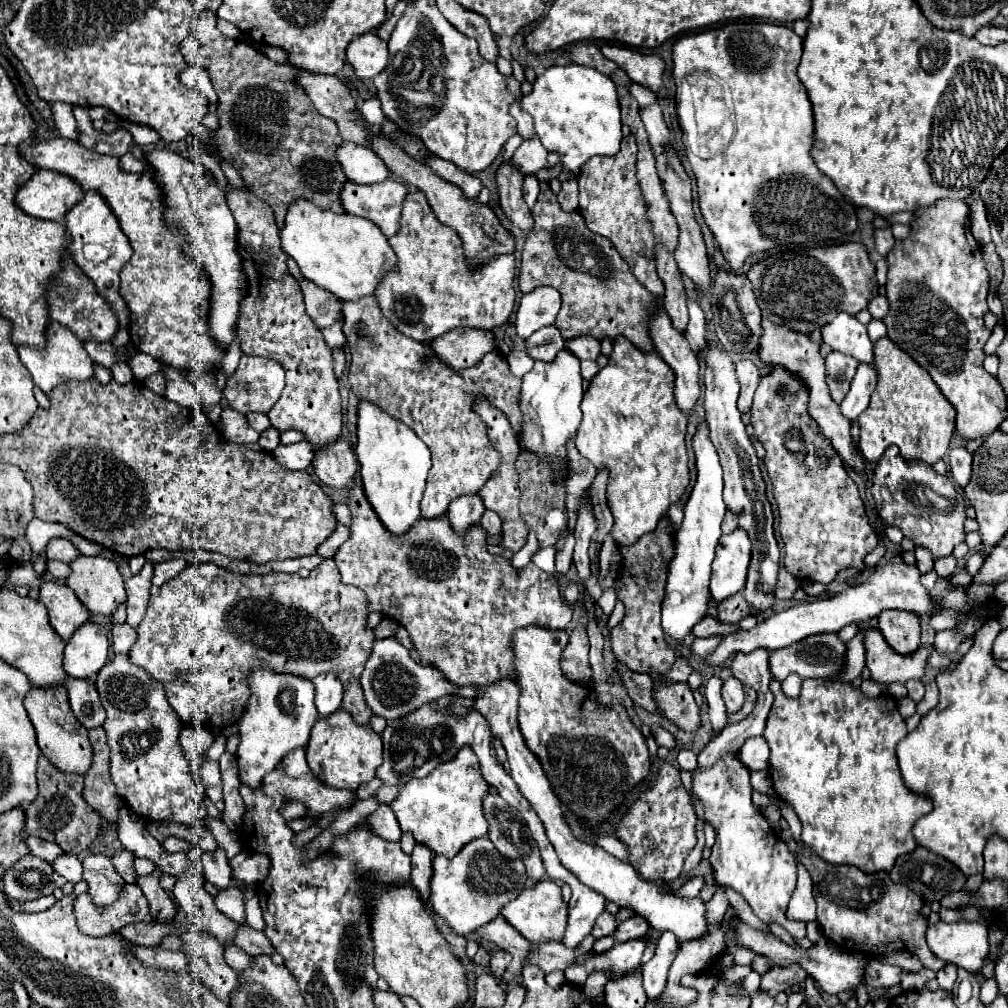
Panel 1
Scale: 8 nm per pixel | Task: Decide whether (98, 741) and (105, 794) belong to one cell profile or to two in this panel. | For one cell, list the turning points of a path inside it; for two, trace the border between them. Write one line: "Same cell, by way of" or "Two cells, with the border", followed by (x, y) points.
Same cell, by way of (100, 768)

